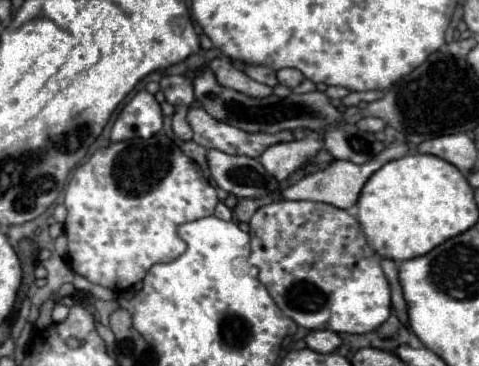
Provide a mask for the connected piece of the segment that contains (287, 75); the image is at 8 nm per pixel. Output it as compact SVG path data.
M279 69L277 79L279 79L281 85L293 89L303 81L303 75L301 75L301 71L295 71L295 69Z

